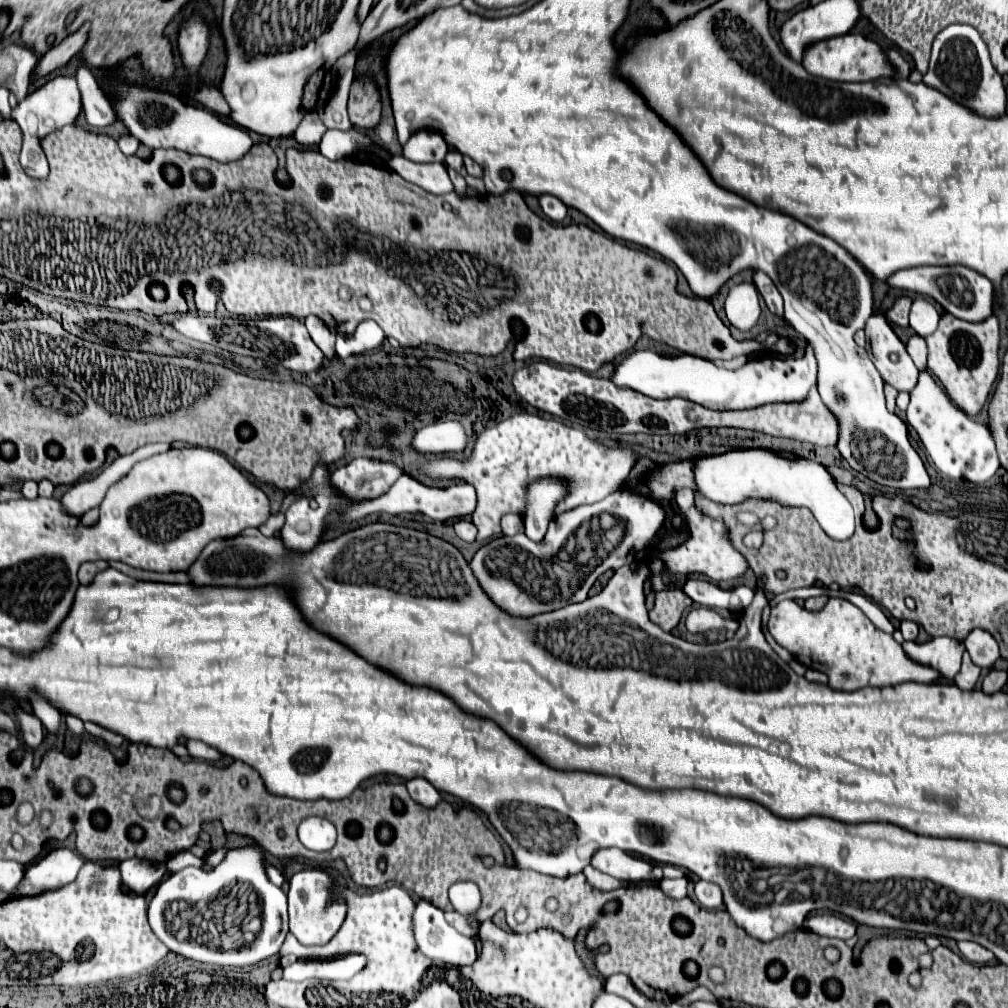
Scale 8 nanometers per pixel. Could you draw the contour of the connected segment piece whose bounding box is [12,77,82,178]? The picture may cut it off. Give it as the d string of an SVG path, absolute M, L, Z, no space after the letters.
M56 77L30 93L16 109L12 109L12 119L20 125L23 135L23 143L20 151L19 161L22 168L34 178L45 178L49 174L49 164L47 158L40 147L40 141L50 135L50 131L62 129L68 123L74 123L74 119L80 115L82 101L80 101L80 91L76 85L76 79L70 77Z

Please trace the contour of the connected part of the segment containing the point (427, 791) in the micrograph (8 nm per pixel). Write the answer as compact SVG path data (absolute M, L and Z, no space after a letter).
M410 779L406 781L406 787L410 797L424 807L434 807L440 801L440 791L436 791L426 779Z

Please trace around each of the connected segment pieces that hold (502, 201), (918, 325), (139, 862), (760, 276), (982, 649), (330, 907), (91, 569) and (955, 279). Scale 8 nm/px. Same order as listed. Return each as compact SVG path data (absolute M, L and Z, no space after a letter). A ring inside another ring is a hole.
M256 143L250 149L250 163L240 159L218 163L210 157L188 155L176 149L156 149L150 159L158 165L158 169L164 169L164 173L182 173L186 179L196 179L194 173L200 169L210 173L212 183L208 187L196 183L196 189L188 189L188 199L198 205L212 203L214 225L212 235L200 237L192 263L182 263L182 259L178 259L178 263L174 261L174 265L168 265L172 267L168 271L146 273L126 295L116 297L114 307L122 311L144 311L150 315L166 315L176 311L188 313L180 285L190 283L194 287L196 309L204 315L214 315L216 295L210 291L208 283L218 279L222 283L220 301L232 315L246 320L271 315L306 319L312 313L324 317L324 311L328 311L336 319L338 331L352 333L356 329L352 335L338 333L336 337L336 353L342 359L378 349L386 335L394 337L404 347L430 343L450 353L476 353L486 357L500 355L508 341L516 339L516 361L548 359L588 373L598 371L604 363L612 363L618 355L630 351L642 335L682 353L706 357L710 361L734 359L738 355L750 357L766 351L766 345L760 341L732 339L728 327L720 321L712 303L706 299L688 299L676 293L676 271L664 259L658 259L646 251L628 249L616 239L592 231L586 225L554 227L546 219L532 213L516 189L508 189L498 197L462 197L456 193L430 195L392 173L386 161L382 161L376 153L362 151L340 161L330 161L314 151L288 149L286 171L292 181L286 189L296 189L298 201L294 201L278 195L264 195L266 183L278 183L274 179L276 153L268 143ZM386 183L404 185L420 197L426 197L432 211L426 213L418 207L392 201L386 193ZM258 187L264 187L264 193L258 193ZM344 225L350 225L360 233L384 235L396 243L410 243L414 247L460 245L464 251L480 251L480 255L488 257L506 275L514 277L514 297L504 299L490 311L470 315L460 323L446 323L442 319L426 317L422 299L406 283L392 277L380 261L374 263L374 259L366 259L362 251L354 251L354 243L342 235ZM342 285L352 289L350 301L342 301L338 297L338 289ZM151 293L165 295L165 298L156 300ZM362 295L374 303L370 313L364 313L358 307L358 299Z
M924 297L914 299L912 311L910 311L910 327L920 337L932 335L932 331L938 327L938 319L940 319L940 315L938 315L936 307L928 299L924 299Z
M134 857L120 863L120 873L122 873L124 885L130 891L142 895L162 881L162 877L166 875L166 865L164 863L156 865L156 863Z
M756 271L754 273L754 283L760 291L760 295L764 297L768 309L774 313L774 315L782 315L782 295L778 293L776 285L770 281L770 277L766 277L762 271Z
M984 629L970 631L964 639L964 647L978 667L992 667L994 661L1000 657L996 639Z
M304 869L298 871L290 879L288 889L288 913L290 913L290 933L296 935L296 939L302 945L324 945L328 943L346 917L346 903L328 903L330 897L330 875L322 869Z
M86 561L86 563L82 563L80 565L80 571L78 571L78 581L82 583L82 573L98 573L98 571L102 571L102 569L106 569L108 567L108 563L106 561Z
M960 265L902 269L902 271L896 271L894 275L890 275L886 279L886 283L892 289L902 289L902 291L912 291L918 295L932 297L936 303L942 305L944 311L948 311L950 315L954 315L958 319L966 319L970 323L986 321L994 309L994 291L992 291L990 281L984 275L980 275L968 267L960 267Z

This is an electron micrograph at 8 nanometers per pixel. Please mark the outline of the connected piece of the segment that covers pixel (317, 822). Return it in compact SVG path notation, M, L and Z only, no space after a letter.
M310 816L300 823L298 838L306 848L323 852L334 847L337 841L337 831L326 818Z

